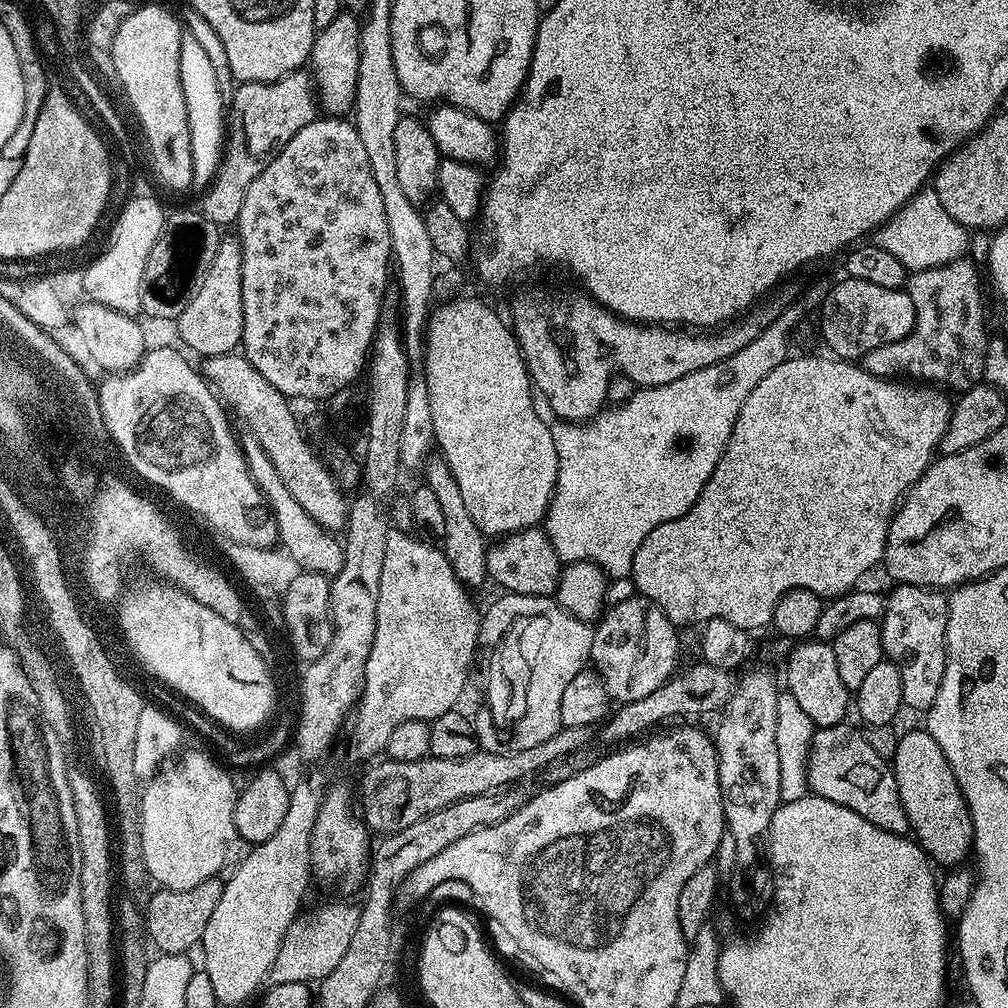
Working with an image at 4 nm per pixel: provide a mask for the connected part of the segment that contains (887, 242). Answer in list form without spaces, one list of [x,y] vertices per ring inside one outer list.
[[[925,186],[918,194],[914,194],[911,202],[903,204],[885,222],[884,227],[876,229],[874,243],[887,253],[894,254],[894,258],[898,258],[898,262],[902,262],[902,266],[913,273],[961,259],[968,251],[969,233],[969,229],[946,214],[935,187]]]

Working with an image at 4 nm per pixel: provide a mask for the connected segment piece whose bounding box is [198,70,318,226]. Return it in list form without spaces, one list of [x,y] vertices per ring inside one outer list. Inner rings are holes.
[[[297,70],[286,74],[277,80],[266,82],[240,82],[235,85],[235,92],[230,99],[230,111],[226,116],[226,147],[223,149],[222,159],[216,175],[211,184],[202,192],[202,199],[199,201],[199,211],[204,217],[217,226],[235,225],[238,214],[242,210],[242,202],[246,198],[246,190],[250,190],[250,182],[270,166],[270,162],[306,126],[311,120],[317,119],[318,101],[314,91],[314,81],[307,71]]]

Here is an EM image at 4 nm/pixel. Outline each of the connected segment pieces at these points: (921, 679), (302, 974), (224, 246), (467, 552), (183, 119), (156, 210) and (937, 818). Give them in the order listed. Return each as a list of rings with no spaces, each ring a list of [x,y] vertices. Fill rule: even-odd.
[[[896,584],[892,593],[887,593],[884,601],[884,614],[878,623],[882,634],[882,646],[885,657],[894,666],[898,666],[898,674],[902,680],[902,698],[904,708],[927,713],[934,706],[934,698],[938,698],[938,686],[942,686],[942,674],[946,670],[946,626],[948,625],[948,596],[943,591],[909,584]]]
[[[334,902],[313,910],[312,914],[301,914],[290,924],[286,937],[282,940],[278,955],[268,972],[270,984],[282,982],[302,982],[312,984],[319,982],[338,966],[346,954],[354,933],[358,930],[363,903]]]
[[[235,234],[221,235],[218,254],[198,286],[198,294],[190,298],[190,306],[174,321],[183,347],[189,353],[197,352],[200,358],[235,353],[241,347],[242,338],[242,246]]]
[[[432,458],[422,469],[423,483],[434,490],[438,503],[442,506],[442,515],[446,518],[446,534],[442,541],[444,557],[450,562],[454,574],[460,579],[461,584],[469,590],[477,590],[489,579],[487,572],[487,554],[490,547],[484,532],[478,530],[478,522],[470,518],[470,510],[466,510],[466,502],[462,493],[458,491],[458,482],[454,482],[454,474],[450,474],[450,466],[442,458]]]
[[[148,4],[145,8],[133,7],[132,12],[124,19],[122,26],[112,39],[112,61],[118,70],[127,96],[127,103],[135,114],[142,118],[142,126],[148,127],[150,148],[156,150],[156,168],[164,176],[164,188],[175,190],[179,184],[188,184],[191,176],[190,127],[187,122],[186,98],[183,97],[182,81],[179,77],[179,46],[182,24],[174,15],[156,4]]]
[[[133,195],[108,233],[104,253],[89,268],[83,269],[83,295],[102,306],[110,306],[110,310],[136,316],[142,302],[142,274],[146,270],[146,258],[150,258],[150,250],[154,250],[154,242],[158,242],[165,219],[166,211],[154,197]]]
[[[923,727],[899,737],[891,758],[892,773],[898,782],[898,794],[906,810],[911,835],[923,848],[928,859],[948,866],[960,866],[973,851],[972,819],[968,804],[962,798],[954,770],[942,754],[942,746]]]

